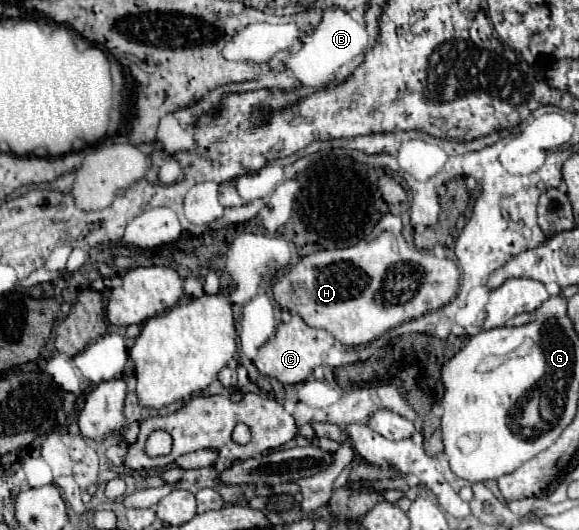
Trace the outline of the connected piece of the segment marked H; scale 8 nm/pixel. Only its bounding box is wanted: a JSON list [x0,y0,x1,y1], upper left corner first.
[274,213,460,347]

